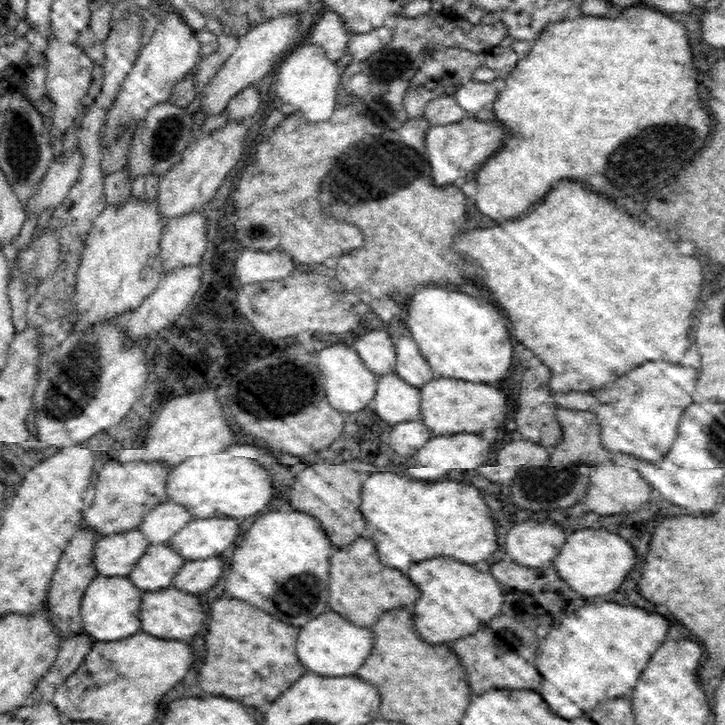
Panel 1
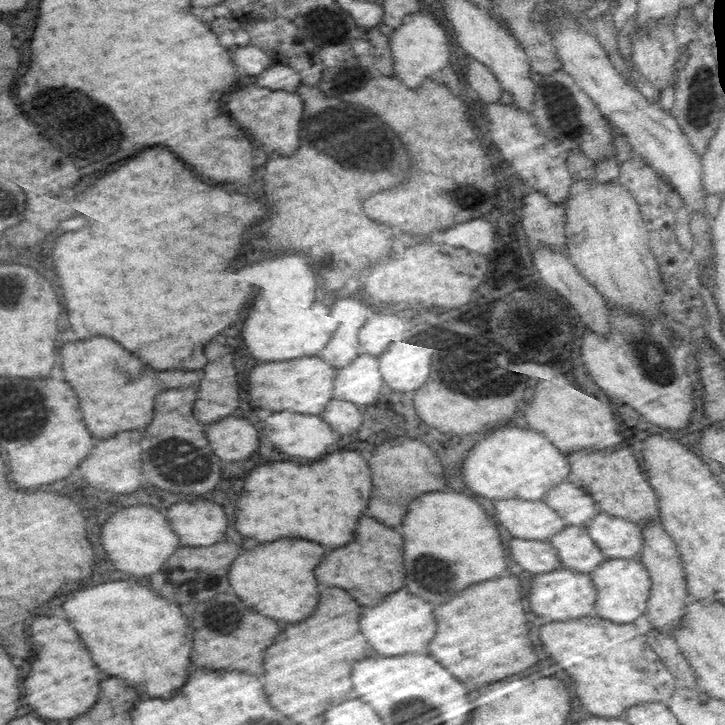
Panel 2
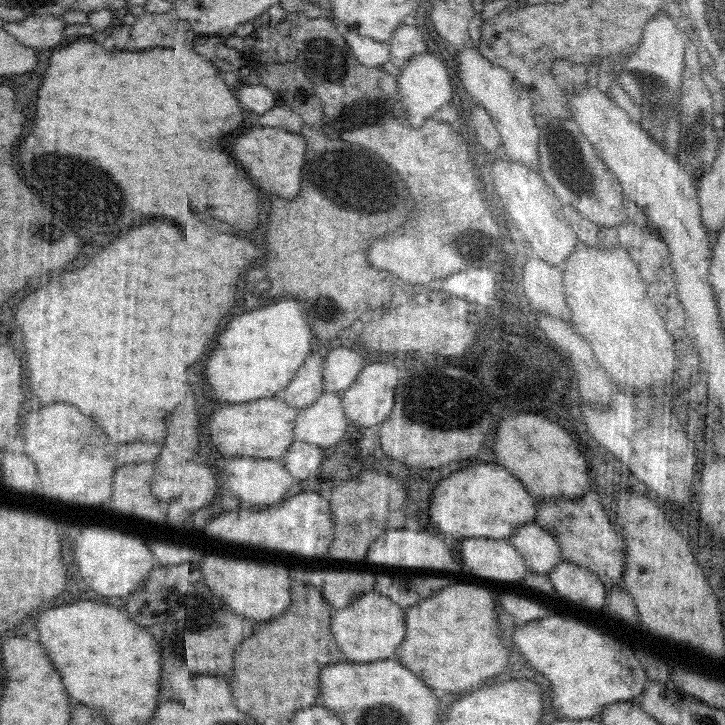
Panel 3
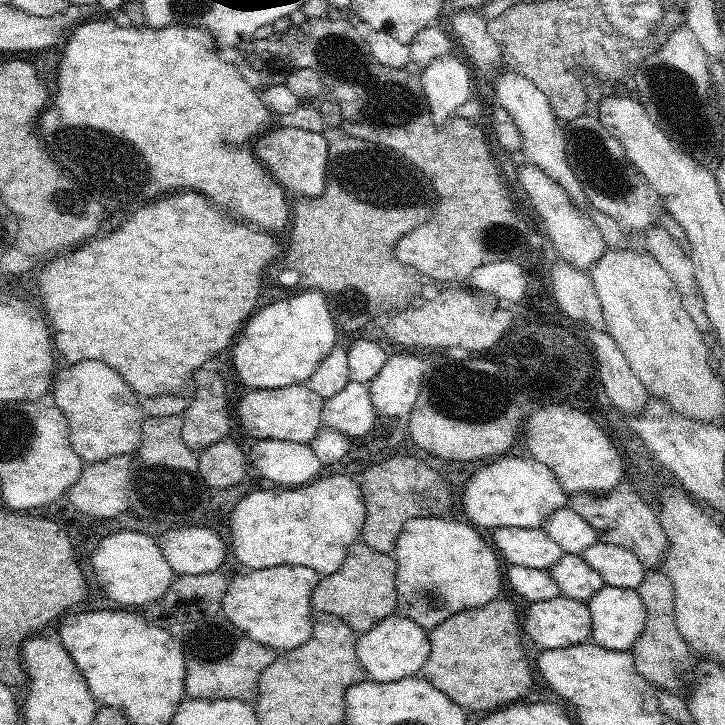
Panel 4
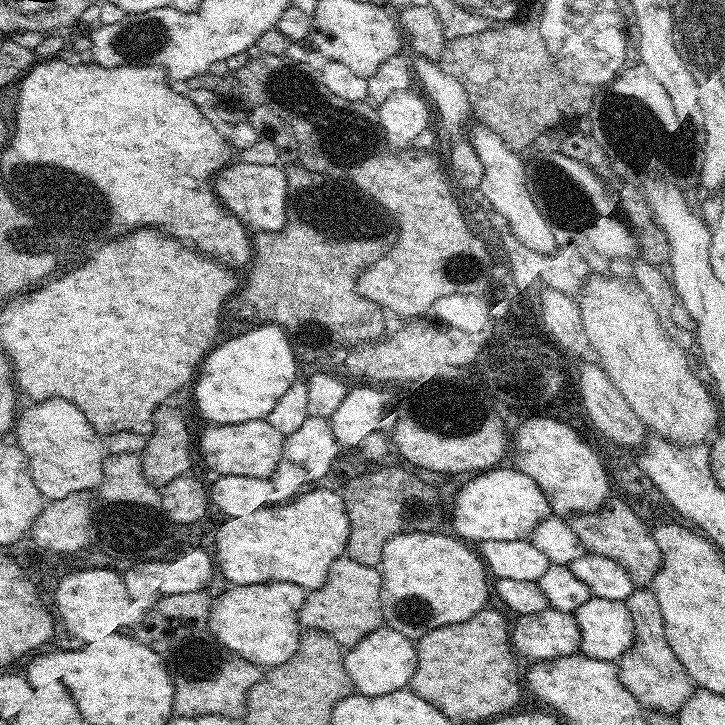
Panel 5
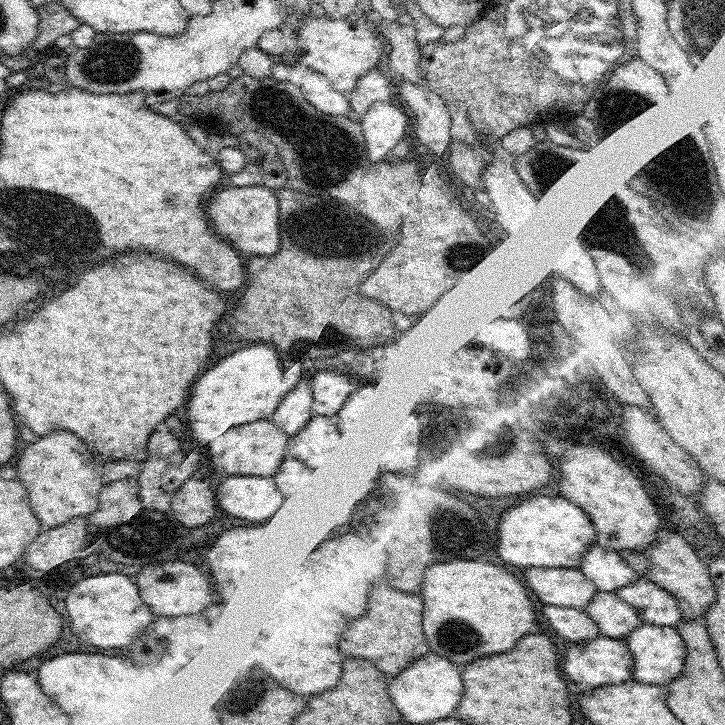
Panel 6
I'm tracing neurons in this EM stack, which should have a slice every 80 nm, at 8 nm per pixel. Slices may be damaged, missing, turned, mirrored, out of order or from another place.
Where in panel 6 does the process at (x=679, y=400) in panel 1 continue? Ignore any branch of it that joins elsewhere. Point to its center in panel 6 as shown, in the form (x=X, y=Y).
(x=59, y=471)

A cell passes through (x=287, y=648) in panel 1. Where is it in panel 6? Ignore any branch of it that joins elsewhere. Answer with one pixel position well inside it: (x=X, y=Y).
(x=518, y=698)

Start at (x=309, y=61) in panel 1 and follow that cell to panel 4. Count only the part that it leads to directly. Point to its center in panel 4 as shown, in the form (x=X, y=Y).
(x=446, y=82)

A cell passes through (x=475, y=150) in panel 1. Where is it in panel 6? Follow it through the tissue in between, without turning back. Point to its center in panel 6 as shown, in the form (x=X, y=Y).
(x=248, y=218)

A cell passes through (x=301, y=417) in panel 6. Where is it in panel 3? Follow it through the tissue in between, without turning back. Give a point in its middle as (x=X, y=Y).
(x=302, y=391)

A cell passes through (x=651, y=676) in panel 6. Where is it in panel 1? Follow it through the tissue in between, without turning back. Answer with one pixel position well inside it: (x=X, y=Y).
(x=110, y=606)

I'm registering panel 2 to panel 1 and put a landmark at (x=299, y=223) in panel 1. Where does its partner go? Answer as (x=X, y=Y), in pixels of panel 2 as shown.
(x=422, y=188)

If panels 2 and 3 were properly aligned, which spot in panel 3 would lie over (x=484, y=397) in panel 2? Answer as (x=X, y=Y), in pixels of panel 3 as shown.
(x=446, y=428)

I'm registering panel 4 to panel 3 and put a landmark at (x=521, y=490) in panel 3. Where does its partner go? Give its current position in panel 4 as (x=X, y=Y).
(x=546, y=477)

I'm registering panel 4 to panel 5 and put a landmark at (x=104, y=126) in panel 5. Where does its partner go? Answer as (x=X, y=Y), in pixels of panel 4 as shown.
(x=152, y=91)

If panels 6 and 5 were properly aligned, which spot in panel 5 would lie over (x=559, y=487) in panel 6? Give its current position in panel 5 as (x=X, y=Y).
(x=523, y=464)

